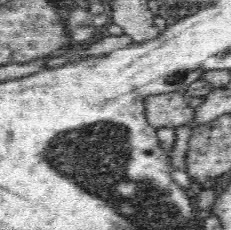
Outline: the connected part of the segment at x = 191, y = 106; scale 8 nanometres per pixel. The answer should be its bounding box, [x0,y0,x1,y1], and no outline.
[144,91,197,128]

